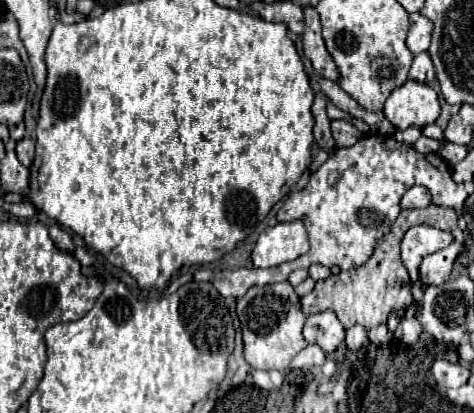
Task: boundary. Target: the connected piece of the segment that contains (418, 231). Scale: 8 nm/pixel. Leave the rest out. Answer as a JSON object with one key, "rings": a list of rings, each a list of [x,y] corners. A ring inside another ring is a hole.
{"rings":[[[415,225],[409,228],[402,239],[400,249],[402,261],[411,275],[411,281],[419,283],[419,265],[423,257],[451,243],[453,243],[453,235],[447,231],[425,227],[425,225]]]}

